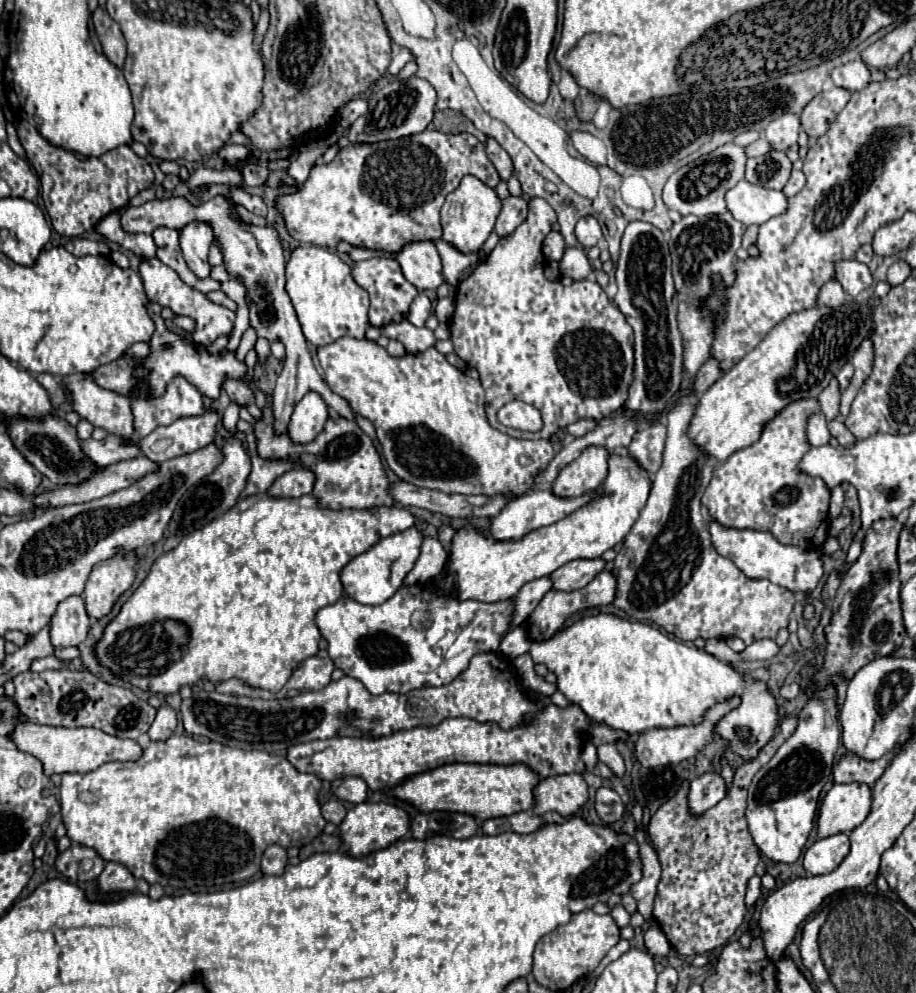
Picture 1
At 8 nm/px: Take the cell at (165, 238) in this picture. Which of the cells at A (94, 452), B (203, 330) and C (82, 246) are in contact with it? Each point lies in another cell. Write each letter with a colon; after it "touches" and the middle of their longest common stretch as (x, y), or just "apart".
A: apart
B: touches (178, 275)
C: apart

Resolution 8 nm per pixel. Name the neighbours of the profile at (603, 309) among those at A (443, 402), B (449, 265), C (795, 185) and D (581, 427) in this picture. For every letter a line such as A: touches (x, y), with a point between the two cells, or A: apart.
A: touches (496, 427)
B: touches (471, 273)
C: apart
D: touches (581, 419)

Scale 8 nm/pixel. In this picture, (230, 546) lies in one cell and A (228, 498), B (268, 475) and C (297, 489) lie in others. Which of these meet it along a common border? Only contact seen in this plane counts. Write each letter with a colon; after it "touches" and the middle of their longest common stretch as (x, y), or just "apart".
A: touches (212, 520)
B: touches (254, 494)
C: touches (288, 496)

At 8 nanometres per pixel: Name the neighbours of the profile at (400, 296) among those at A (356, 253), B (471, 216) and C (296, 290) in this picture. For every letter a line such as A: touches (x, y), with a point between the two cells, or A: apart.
A: touches (369, 257)
B: apart
C: touches (362, 289)

